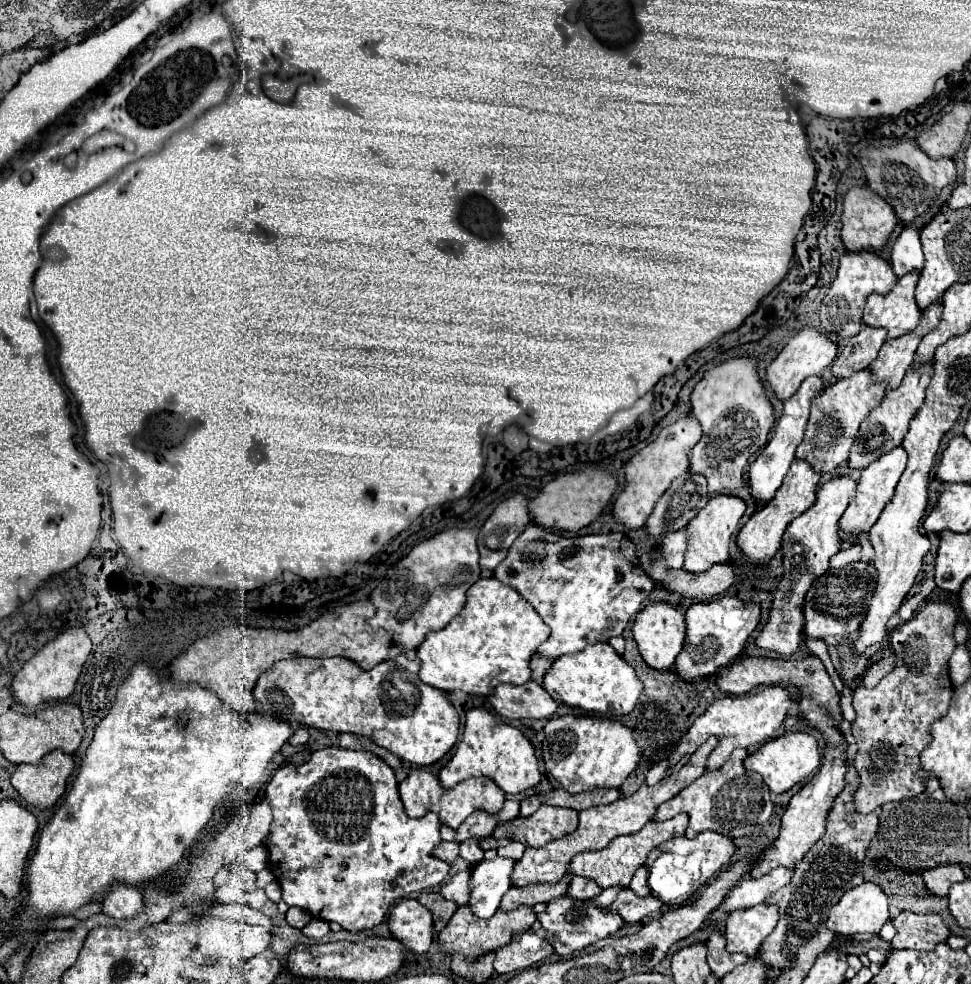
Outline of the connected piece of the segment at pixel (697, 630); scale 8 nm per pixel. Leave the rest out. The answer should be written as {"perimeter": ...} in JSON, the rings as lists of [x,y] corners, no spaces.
{"perimeter":[[[722,597],[718,601],[692,605],[686,613],[688,625],[686,645],[674,663],[676,675],[686,683],[694,683],[700,681],[702,677],[714,675],[720,667],[730,665],[740,655],[746,639],[756,629],[758,621],[760,621],[760,605],[758,603],[744,605],[736,597]]]}

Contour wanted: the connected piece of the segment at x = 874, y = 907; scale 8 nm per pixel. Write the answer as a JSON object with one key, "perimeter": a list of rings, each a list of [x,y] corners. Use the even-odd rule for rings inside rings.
{"perimeter":[[[862,883],[840,897],[832,907],[826,927],[838,935],[878,933],[890,921],[888,897],[874,883]]]}

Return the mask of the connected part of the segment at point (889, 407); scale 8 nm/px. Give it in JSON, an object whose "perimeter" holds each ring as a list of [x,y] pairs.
{"perimeter":[[[926,363],[924,367],[920,367],[920,371],[908,371],[906,377],[902,379],[900,387],[892,389],[882,403],[868,415],[868,419],[864,423],[860,423],[860,431],[856,433],[856,441],[850,449],[848,455],[848,467],[862,471],[866,469],[870,463],[874,463],[880,455],[892,451],[894,447],[898,447],[908,431],[908,423],[912,419],[912,415],[916,415],[916,411],[922,407],[924,403],[924,389],[930,383],[930,375],[932,375],[932,363]]]}

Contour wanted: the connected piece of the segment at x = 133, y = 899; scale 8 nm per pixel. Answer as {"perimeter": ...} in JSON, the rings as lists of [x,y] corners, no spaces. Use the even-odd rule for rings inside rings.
{"perimeter":[[[118,883],[116,887],[112,887],[112,891],[108,891],[108,895],[104,897],[102,903],[104,903],[106,915],[110,915],[114,919],[130,919],[140,913],[144,899],[142,899],[142,891],[138,887]]]}

